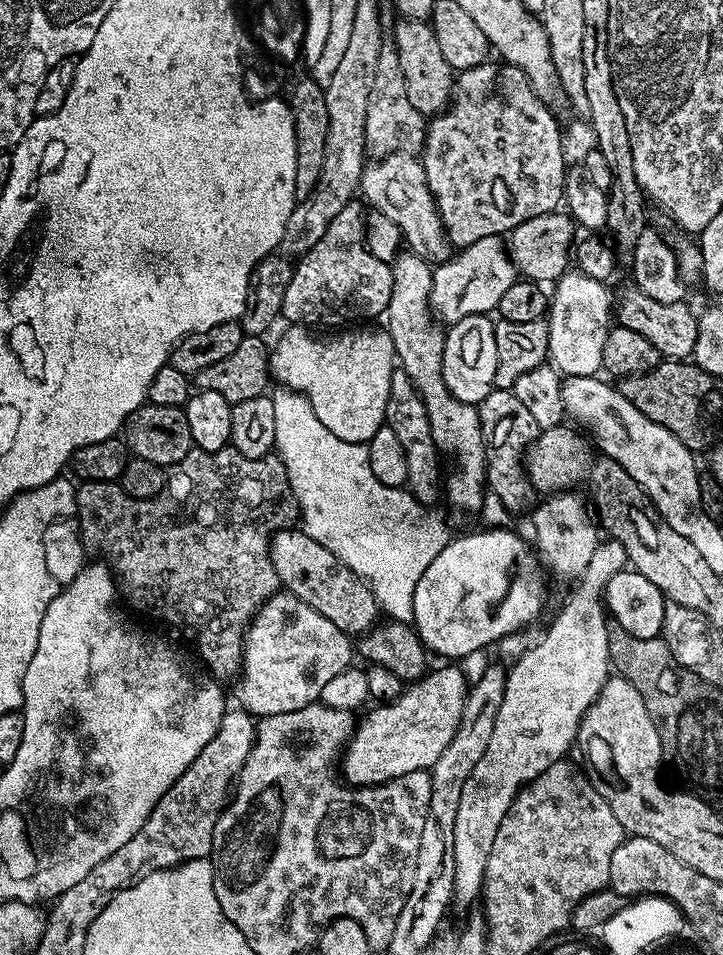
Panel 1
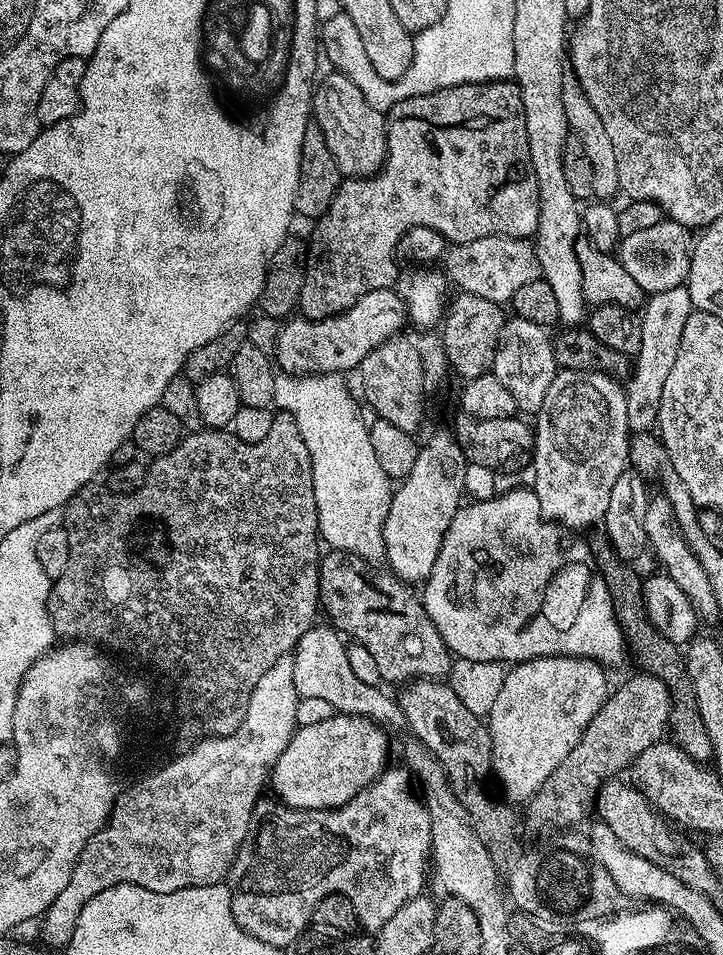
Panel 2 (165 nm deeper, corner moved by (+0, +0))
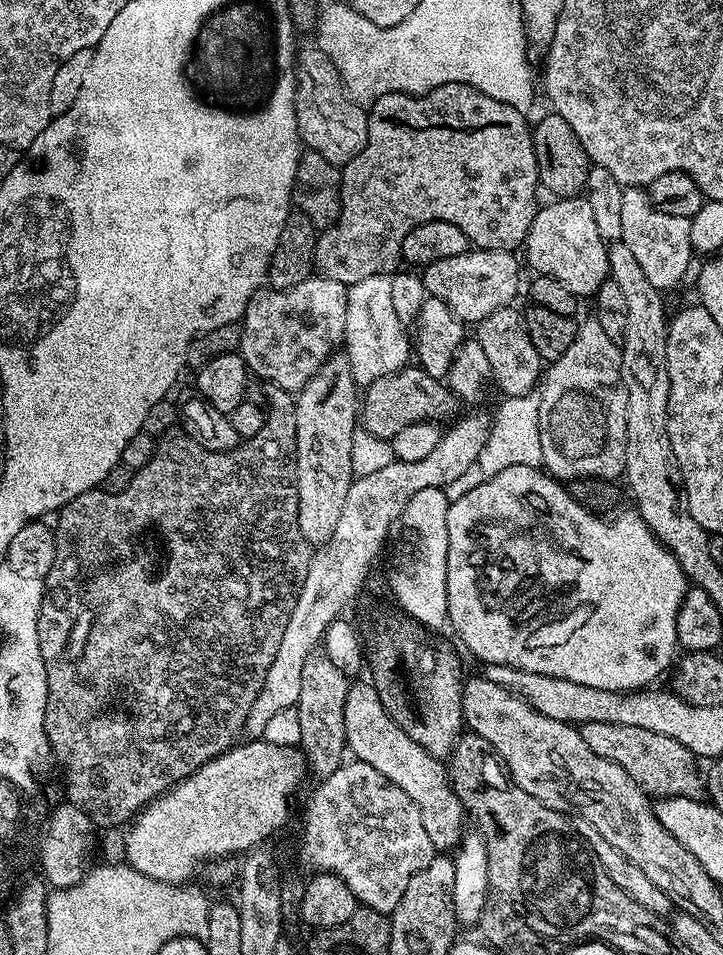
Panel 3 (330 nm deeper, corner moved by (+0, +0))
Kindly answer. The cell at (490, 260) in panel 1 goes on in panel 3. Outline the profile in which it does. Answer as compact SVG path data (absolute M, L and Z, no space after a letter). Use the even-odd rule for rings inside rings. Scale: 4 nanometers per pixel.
M319 274L310 275L306 282L298 282L298 286L286 290L261 287L250 298L239 325L238 351L249 373L287 392L298 393L329 356L343 345L347 297L345 284Z

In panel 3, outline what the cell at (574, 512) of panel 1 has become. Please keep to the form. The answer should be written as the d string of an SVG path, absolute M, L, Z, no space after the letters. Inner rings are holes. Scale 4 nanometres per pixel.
M594 318L580 320L570 350L547 365L538 388L538 430L542 442L543 471L561 481L585 480L593 476L599 480L619 481L626 466L626 406L628 395L622 382L620 367L621 345L602 330L602 322Z

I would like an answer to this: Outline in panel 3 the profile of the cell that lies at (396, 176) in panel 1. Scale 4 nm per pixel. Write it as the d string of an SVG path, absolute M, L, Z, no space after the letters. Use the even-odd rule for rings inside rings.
M315 46L301 47L296 56L296 125L301 145L313 152L320 152L337 166L348 164L366 146L368 113L344 91L334 62Z

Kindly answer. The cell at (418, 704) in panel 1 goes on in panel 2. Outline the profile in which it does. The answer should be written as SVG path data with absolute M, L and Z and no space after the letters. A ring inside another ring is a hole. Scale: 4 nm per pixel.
M334 714L330 718L326 718L326 722L314 722L314 726L299 726L296 732L290 738L290 742L284 750L282 750L278 759L272 763L270 767L270 788L273 788L275 799L286 805L288 808L301 808L302 810L326 810L327 808L337 808L346 802L350 802L350 798L354 798L368 784L372 784L380 777L384 771L388 760L388 738L385 729L373 723L364 716L345 716L343 714Z

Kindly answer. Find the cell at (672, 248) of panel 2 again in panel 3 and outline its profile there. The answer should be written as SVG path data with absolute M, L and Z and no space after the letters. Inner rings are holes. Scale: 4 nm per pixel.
M628 186L622 194L622 242L634 254L638 266L646 273L646 278L655 288L667 290L688 275L688 267L694 259L690 242L690 220L662 214L648 200L648 193L643 187Z

